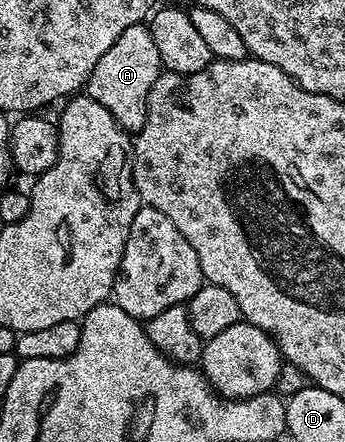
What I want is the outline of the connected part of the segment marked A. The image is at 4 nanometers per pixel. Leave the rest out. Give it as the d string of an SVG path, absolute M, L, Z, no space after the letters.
M141 22L130 26L130 30L122 30L122 34L118 34L118 42L102 54L98 66L94 66L94 74L90 74L86 92L94 98L94 102L106 106L106 110L114 114L125 132L135 134L146 122L150 90L161 74L162 65L151 30L147 23Z

